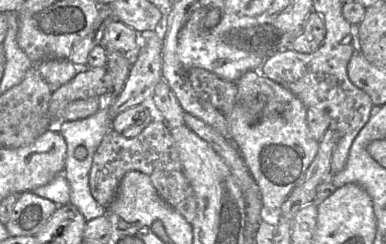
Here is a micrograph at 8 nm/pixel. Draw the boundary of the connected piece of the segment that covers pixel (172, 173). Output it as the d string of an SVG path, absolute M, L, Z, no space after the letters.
M155 114L152 122L136 137L125 138L110 130L94 154L89 173L89 186L94 199L105 209L117 196L119 184L129 171L147 175L158 195L191 225L197 217L197 201L186 179L170 128Z

